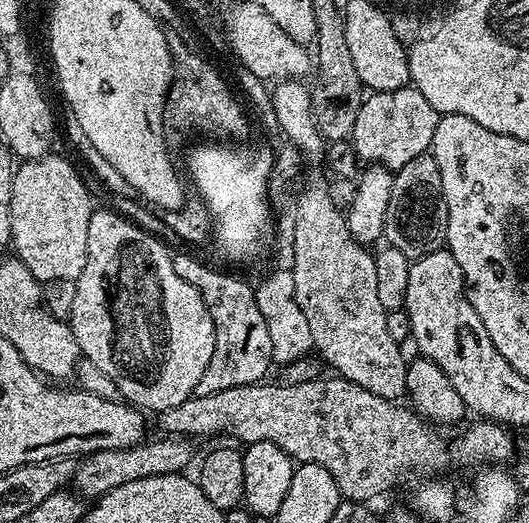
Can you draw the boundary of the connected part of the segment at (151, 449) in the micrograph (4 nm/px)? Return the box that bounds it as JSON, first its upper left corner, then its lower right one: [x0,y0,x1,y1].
[72,434,193,497]

